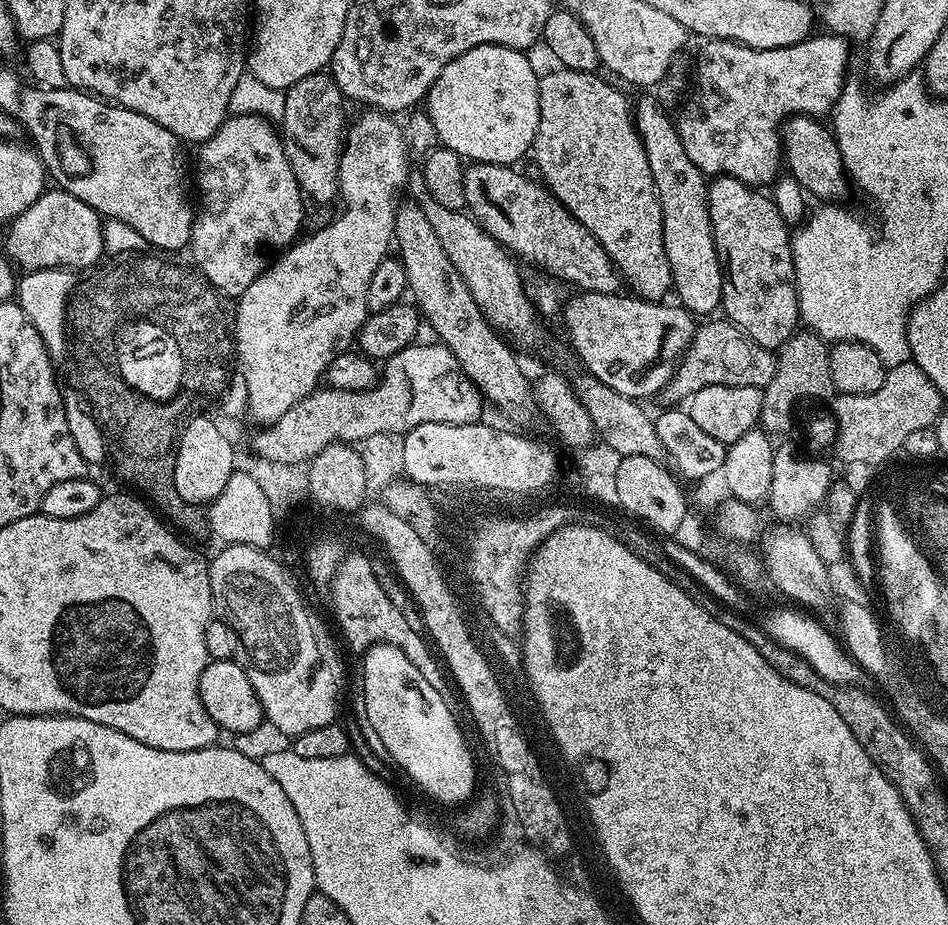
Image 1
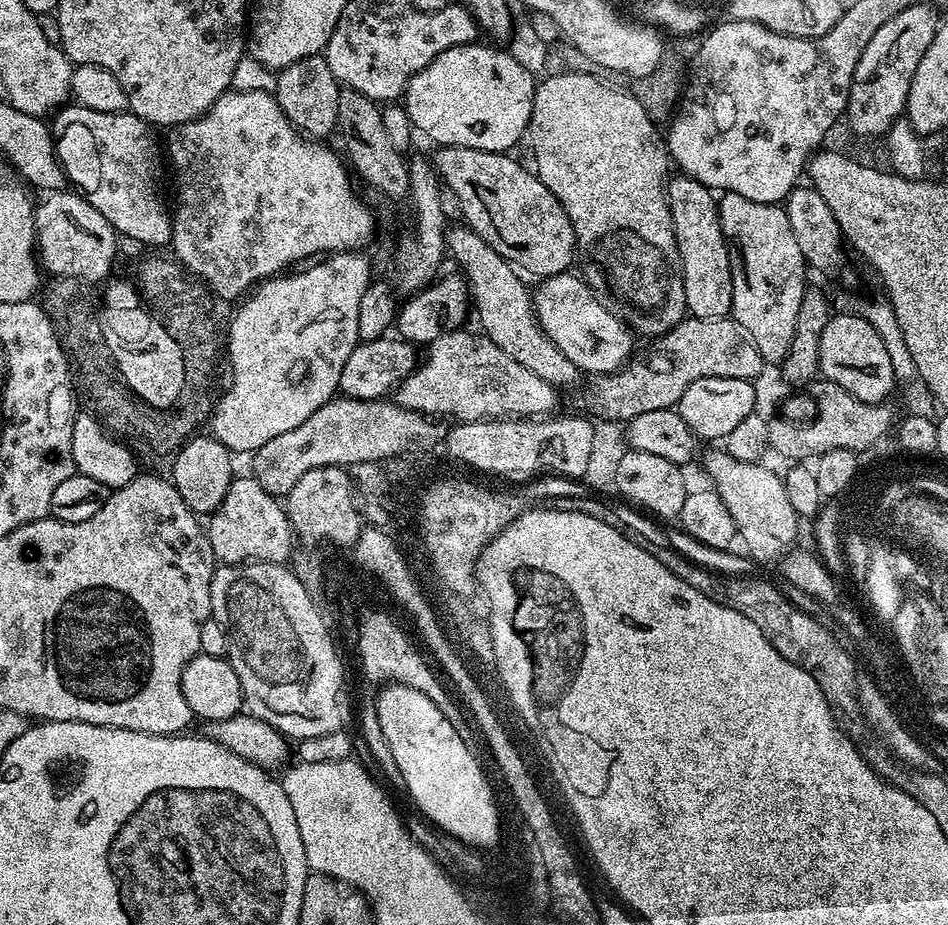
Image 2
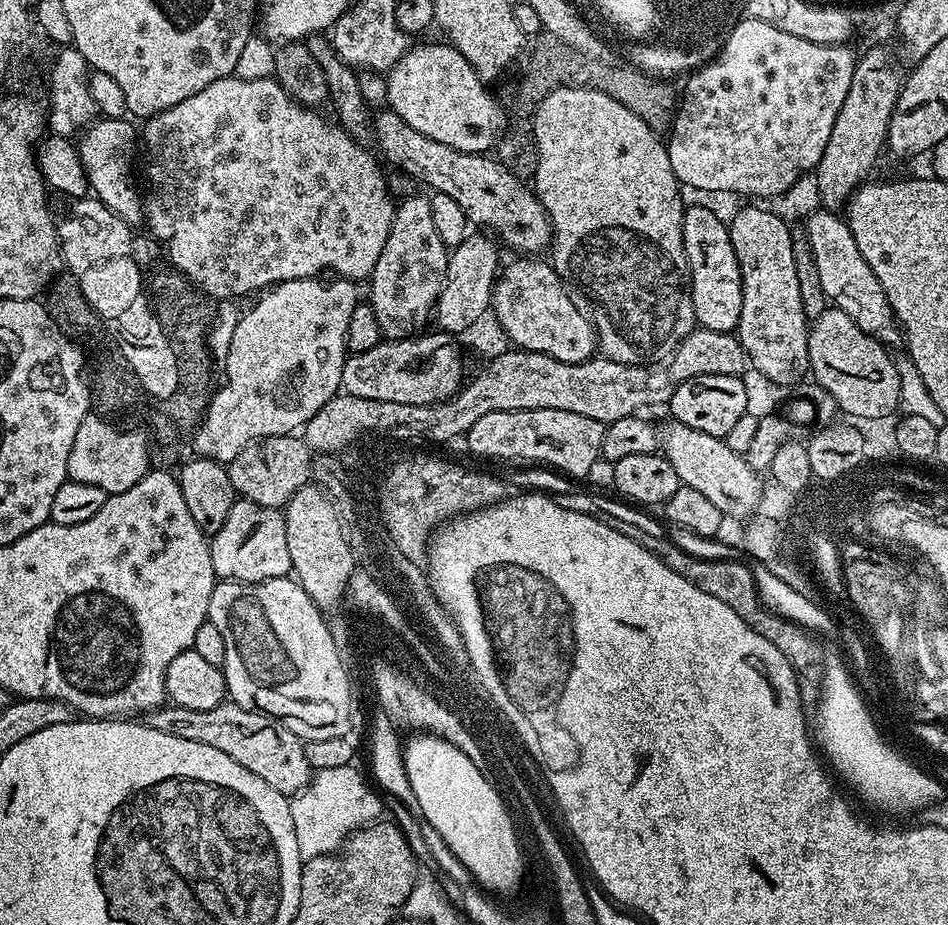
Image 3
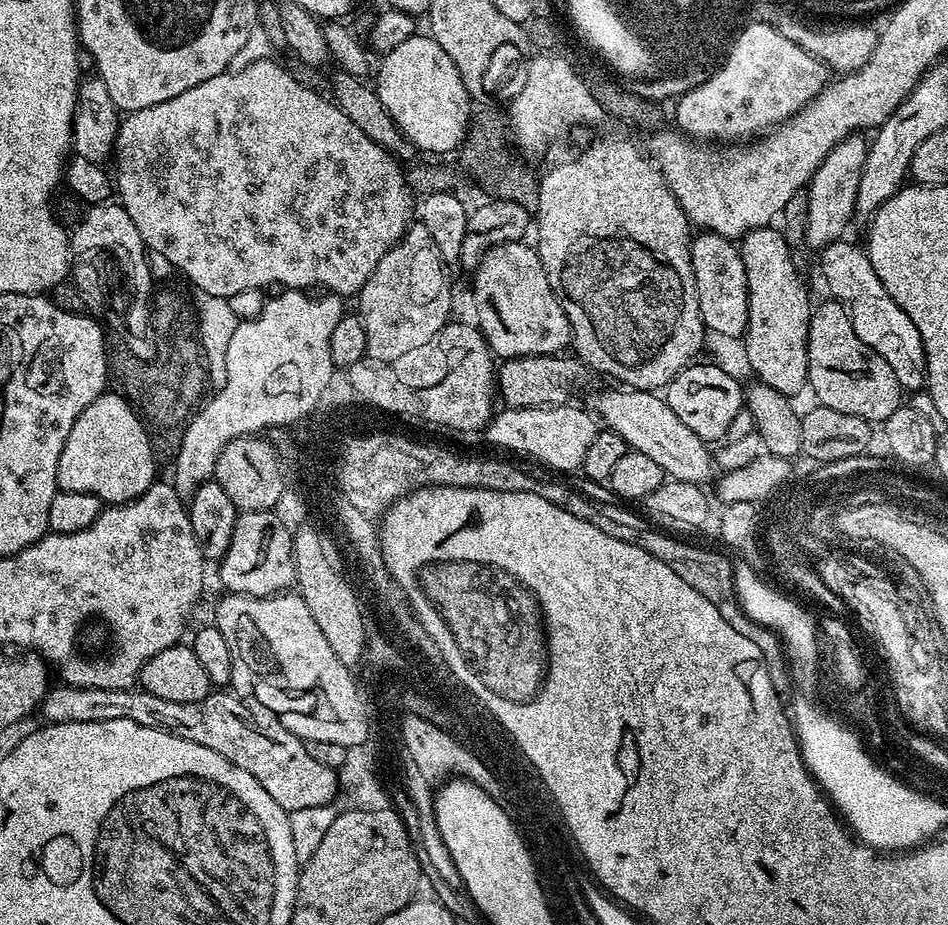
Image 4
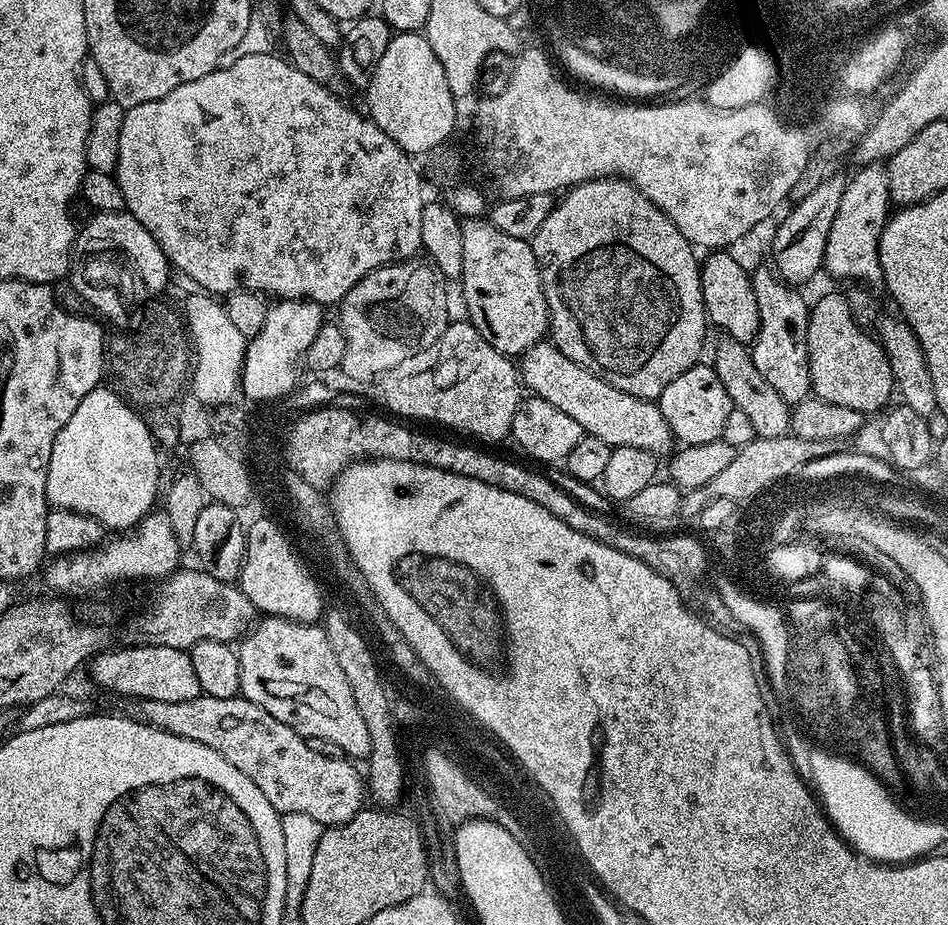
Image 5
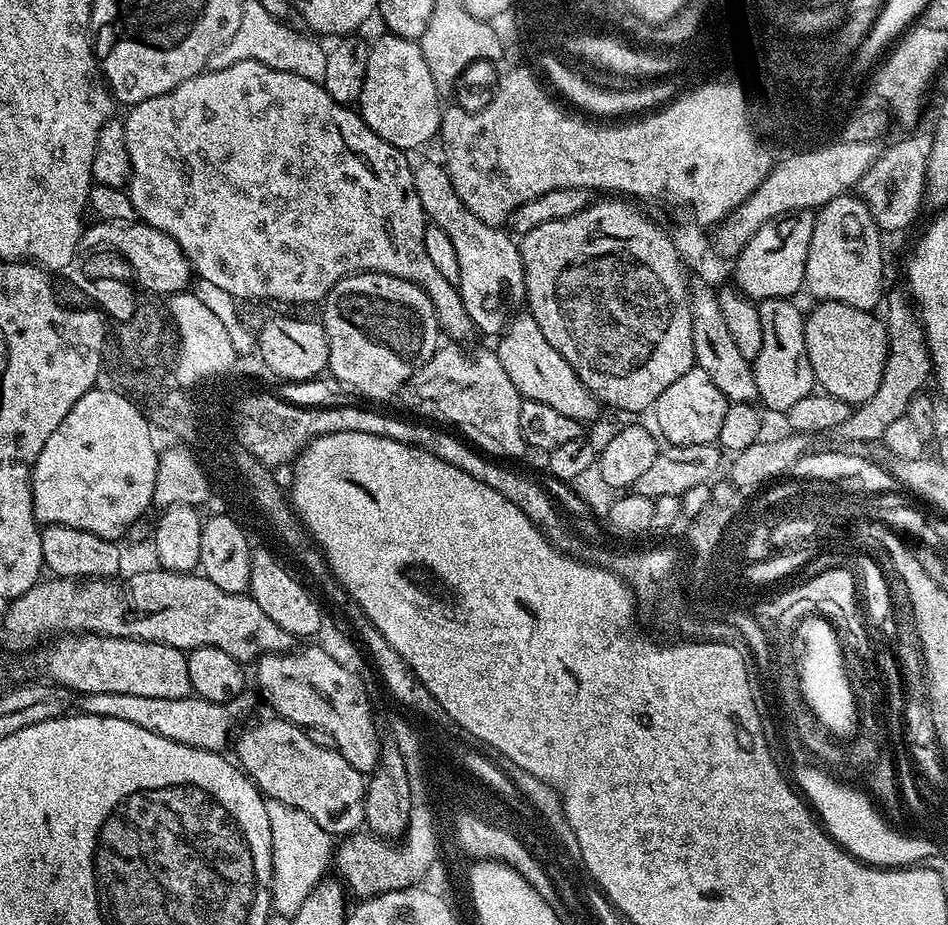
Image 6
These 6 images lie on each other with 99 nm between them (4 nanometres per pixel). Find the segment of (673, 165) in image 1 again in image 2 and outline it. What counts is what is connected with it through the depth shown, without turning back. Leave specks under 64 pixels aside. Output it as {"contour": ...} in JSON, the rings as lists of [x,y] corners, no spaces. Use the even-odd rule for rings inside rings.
{"contour":[[[683,174],[673,175],[667,181],[666,187],[672,229],[676,235],[676,245],[682,262],[682,278],[686,286],[687,315],[698,318],[728,316],[732,311],[734,290],[728,253],[729,240],[722,234],[717,197],[713,189],[698,182],[693,176]]]}

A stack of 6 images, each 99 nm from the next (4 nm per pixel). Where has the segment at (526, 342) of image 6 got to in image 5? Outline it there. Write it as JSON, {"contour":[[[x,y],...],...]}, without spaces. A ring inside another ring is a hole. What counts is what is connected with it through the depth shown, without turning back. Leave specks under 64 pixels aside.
{"contour":[[[541,342],[525,352],[519,357],[518,371],[523,387],[531,395],[550,402],[550,406],[558,406],[562,414],[570,414],[570,418],[578,422],[581,433],[602,438],[602,442],[611,444],[613,448],[634,446],[657,458],[663,457],[663,452],[673,451],[674,437],[666,418],[662,418],[659,403],[631,396],[610,386],[610,382],[566,358],[555,344]]]}

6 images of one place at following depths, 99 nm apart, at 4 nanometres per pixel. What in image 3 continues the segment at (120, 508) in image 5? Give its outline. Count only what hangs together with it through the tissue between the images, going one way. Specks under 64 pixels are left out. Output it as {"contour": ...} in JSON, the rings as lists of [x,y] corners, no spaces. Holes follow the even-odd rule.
{"contour":[[[99,415],[87,416],[82,426],[78,426],[78,434],[74,434],[74,446],[70,446],[68,479],[87,482],[90,486],[102,486],[102,490],[109,494],[130,490],[134,482],[141,480],[150,470],[149,441],[144,432],[123,432],[120,428]]]}

